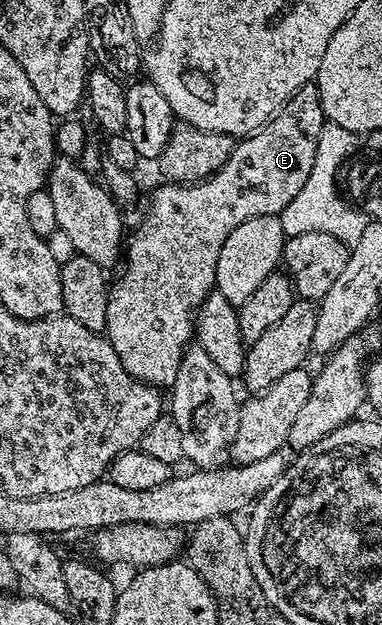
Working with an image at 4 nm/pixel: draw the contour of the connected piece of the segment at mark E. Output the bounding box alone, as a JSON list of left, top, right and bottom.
[103,83,326,390]

